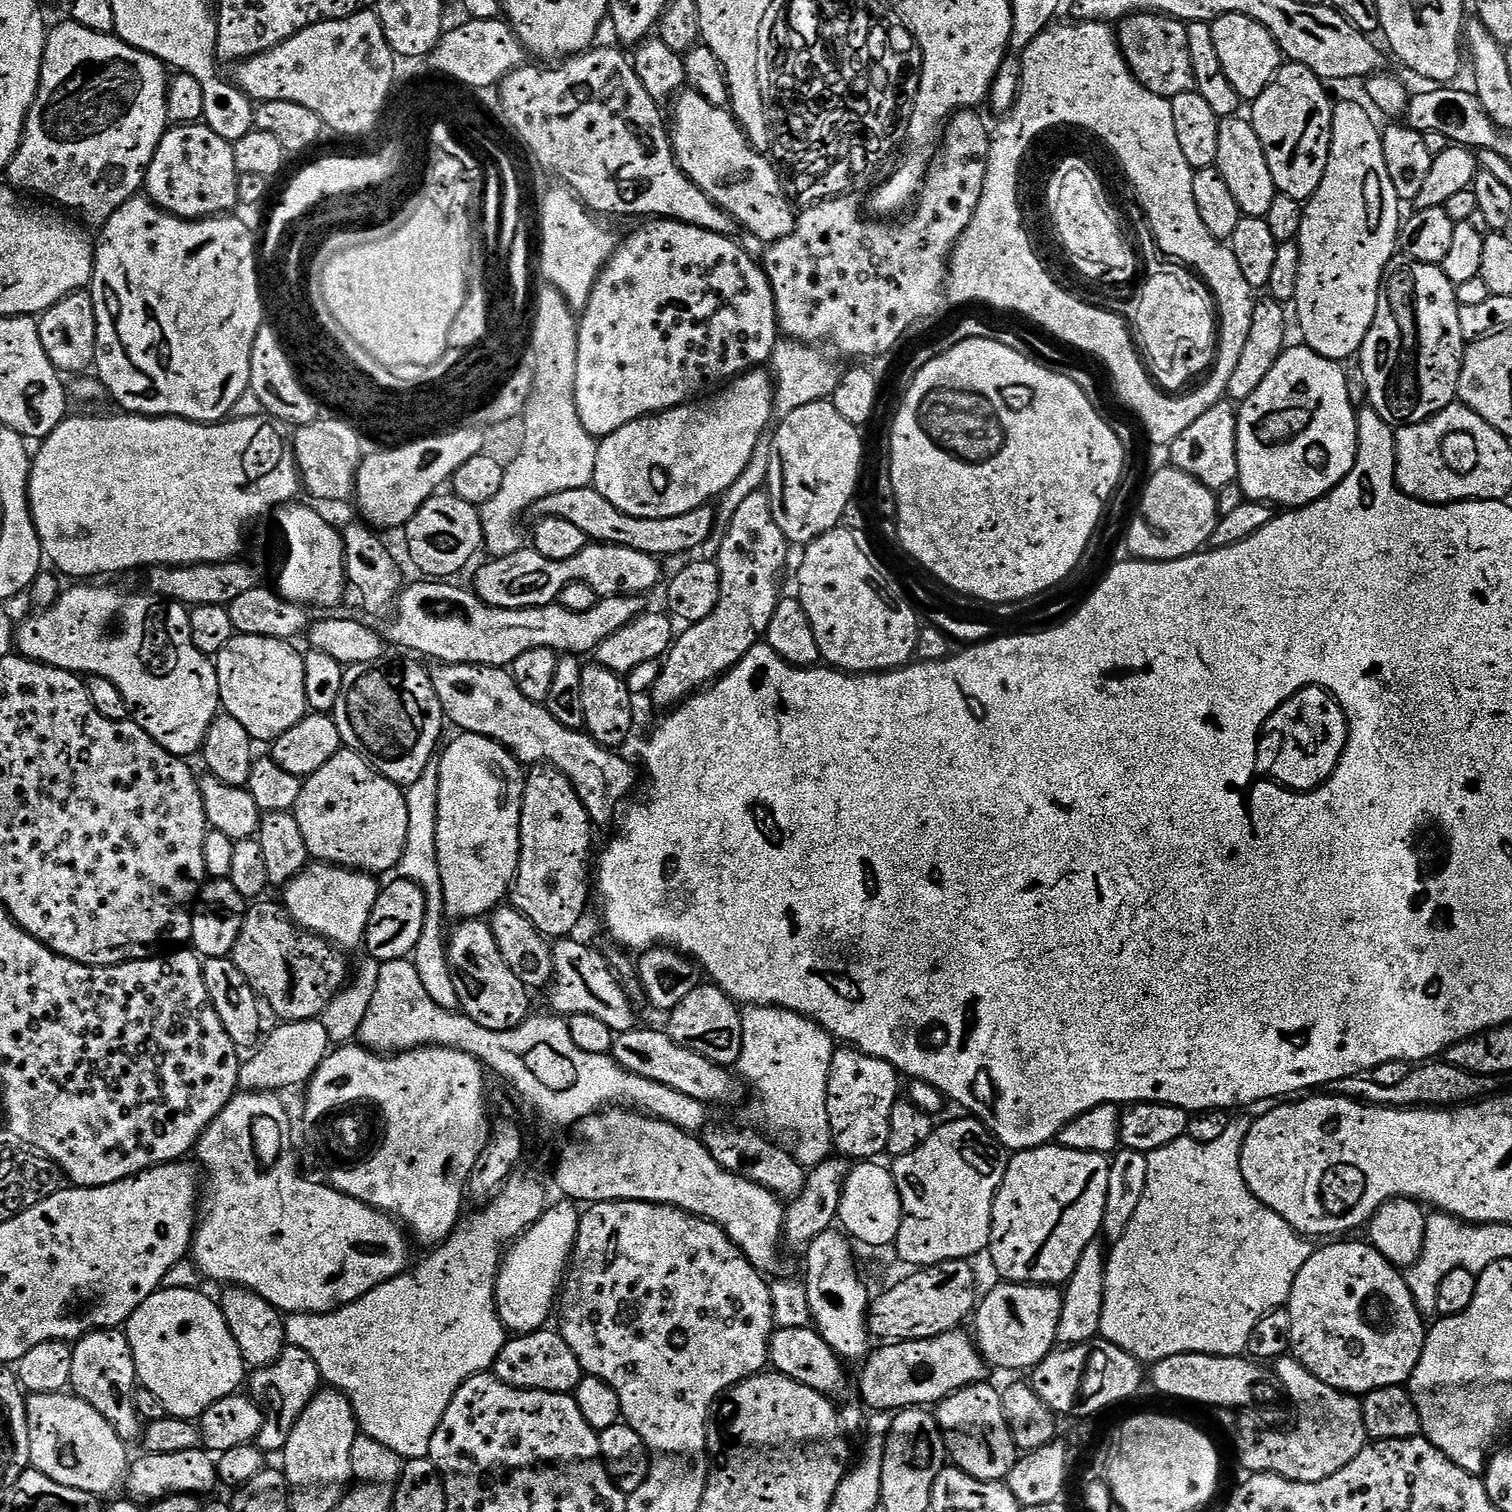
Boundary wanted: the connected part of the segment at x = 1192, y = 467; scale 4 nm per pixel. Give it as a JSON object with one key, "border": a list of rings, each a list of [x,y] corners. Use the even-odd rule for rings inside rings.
{"border":[[[1228,400],[1213,403],[1212,408],[1202,414],[1173,440],[1169,446],[1171,465],[1181,472],[1194,477],[1205,489],[1215,492],[1220,489],[1226,476],[1230,482],[1235,481],[1236,466],[1236,408]]]}

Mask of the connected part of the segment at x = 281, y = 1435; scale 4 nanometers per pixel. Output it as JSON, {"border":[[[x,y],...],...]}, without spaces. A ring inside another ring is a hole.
{"border":[[[285,1347],[284,1353],[274,1363],[265,1368],[257,1368],[251,1373],[250,1384],[256,1388],[280,1388],[280,1392],[272,1392],[268,1396],[264,1425],[258,1437],[258,1447],[265,1454],[283,1453],[286,1442],[290,1442],[290,1430],[294,1430],[294,1422],[306,1410],[306,1406],[316,1397],[322,1387],[320,1367],[314,1358],[301,1348]]]}

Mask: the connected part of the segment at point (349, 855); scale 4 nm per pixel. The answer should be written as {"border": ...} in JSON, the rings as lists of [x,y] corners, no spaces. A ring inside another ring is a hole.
{"border":[[[341,750],[334,754],[313,776],[300,785],[300,797],[294,809],[296,825],[306,838],[309,857],[313,861],[350,868],[357,872],[381,874],[397,867],[406,846],[406,798],[401,785],[390,782],[356,752]]]}

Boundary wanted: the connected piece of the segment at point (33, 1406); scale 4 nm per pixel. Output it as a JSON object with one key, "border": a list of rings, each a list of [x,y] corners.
{"border":[[[63,1391],[29,1395],[26,1407],[30,1464],[35,1471],[46,1474],[46,1478],[62,1486],[90,1492],[97,1498],[125,1483],[130,1467],[125,1441],[120,1439],[114,1426],[94,1410],[94,1406],[80,1396]]]}

